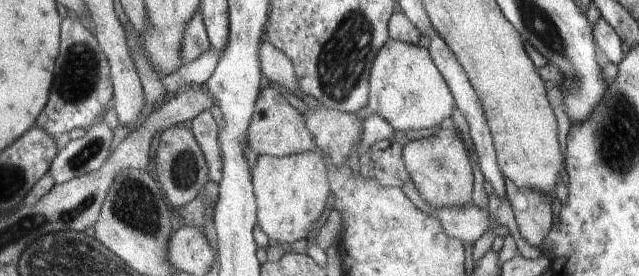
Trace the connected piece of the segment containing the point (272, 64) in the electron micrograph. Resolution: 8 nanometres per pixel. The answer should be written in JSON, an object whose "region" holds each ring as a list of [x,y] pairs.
{"region":[[[263,43],[261,49],[261,61],[263,61],[263,72],[274,83],[279,83],[287,87],[290,91],[298,93],[305,97],[303,89],[299,85],[299,75],[293,59],[288,57],[281,49],[278,49],[273,43]]]}

